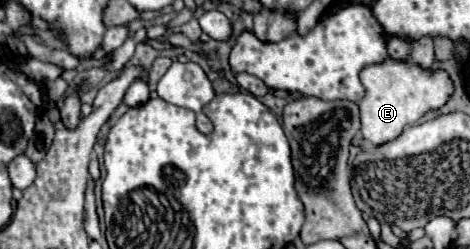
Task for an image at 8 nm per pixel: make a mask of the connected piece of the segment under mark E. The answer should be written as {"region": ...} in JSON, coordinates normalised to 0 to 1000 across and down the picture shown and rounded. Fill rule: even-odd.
{"region":[[[823,225],[823,241],[772,273],[764,313],[777,345],[777,386],[760,410],[768,450],[768,538],[798,586],[845,554],[866,498],[887,490],[913,442],[943,434],[964,386],[964,321],[951,281],[900,273],[879,241],[840,241]]]}

